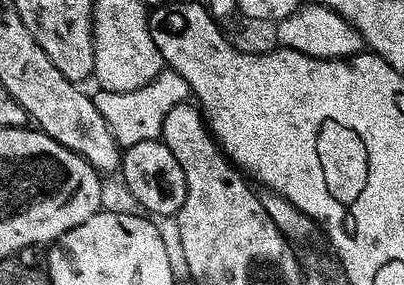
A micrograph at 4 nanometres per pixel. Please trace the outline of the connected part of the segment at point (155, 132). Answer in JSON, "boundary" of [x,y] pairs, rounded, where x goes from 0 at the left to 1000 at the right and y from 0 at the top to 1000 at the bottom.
{"boundary":[[[408,253],[389,267],[361,309],[342,309],[342,323],[262,323],[240,312],[233,354],[243,393],[252,393],[252,421],[277,453],[277,470],[300,516],[314,519],[354,495],[399,495],[406,477],[411,407],[431,393],[431,379],[458,368],[478,340],[478,323],[450,281],[446,260]]]}

